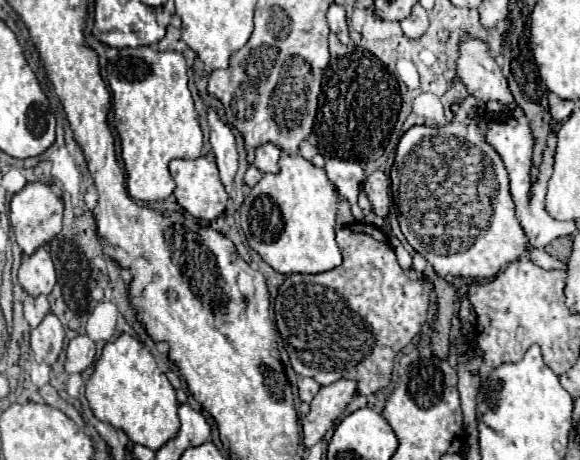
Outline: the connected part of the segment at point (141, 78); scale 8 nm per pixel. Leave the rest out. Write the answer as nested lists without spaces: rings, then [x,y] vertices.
[[[150,46],[142,48],[122,48],[116,58],[110,60],[112,70],[106,74],[108,88],[112,92],[114,106],[114,124],[120,136],[120,154],[128,178],[128,194],[134,200],[158,202],[166,200],[174,192],[174,180],[168,172],[168,162],[174,158],[196,160],[202,152],[202,130],[194,110],[194,102],[188,90],[186,62],[178,52],[158,52]]]

